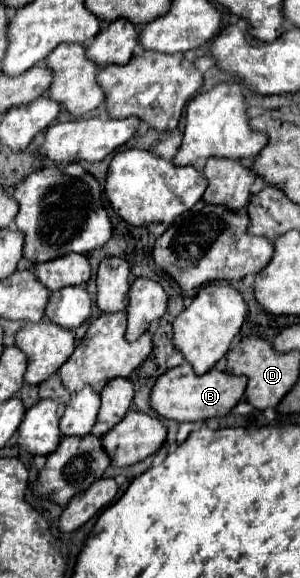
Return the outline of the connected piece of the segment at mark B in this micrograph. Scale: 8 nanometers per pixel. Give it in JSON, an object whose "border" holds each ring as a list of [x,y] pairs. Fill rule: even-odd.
{"border":[[[190,363],[178,365],[168,369],[164,375],[158,377],[152,389],[152,407],[166,419],[176,421],[206,421],[212,417],[228,415],[230,409],[240,401],[246,389],[246,377],[234,377],[226,371],[218,371],[216,367],[210,369],[206,375],[196,375]]]}

